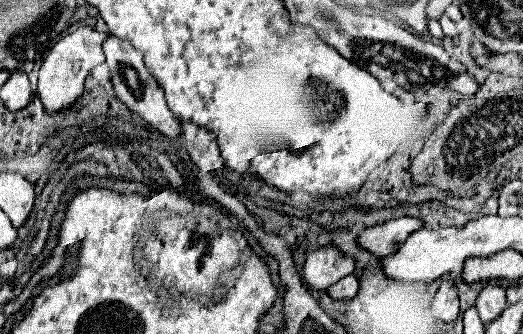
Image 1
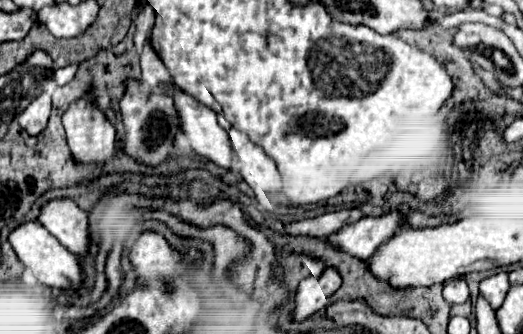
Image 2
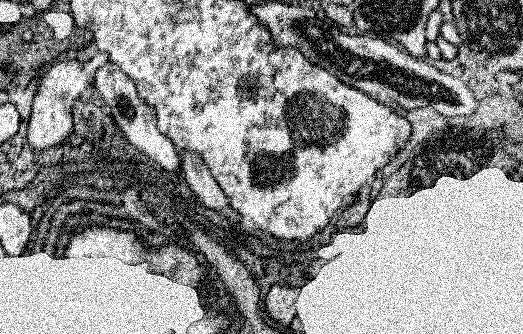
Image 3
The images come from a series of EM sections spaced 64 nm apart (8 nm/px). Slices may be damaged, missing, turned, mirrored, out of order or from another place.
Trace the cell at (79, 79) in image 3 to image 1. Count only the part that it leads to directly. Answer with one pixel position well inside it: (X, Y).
(64, 70)

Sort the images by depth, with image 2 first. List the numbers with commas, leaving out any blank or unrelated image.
2, 3, 1

